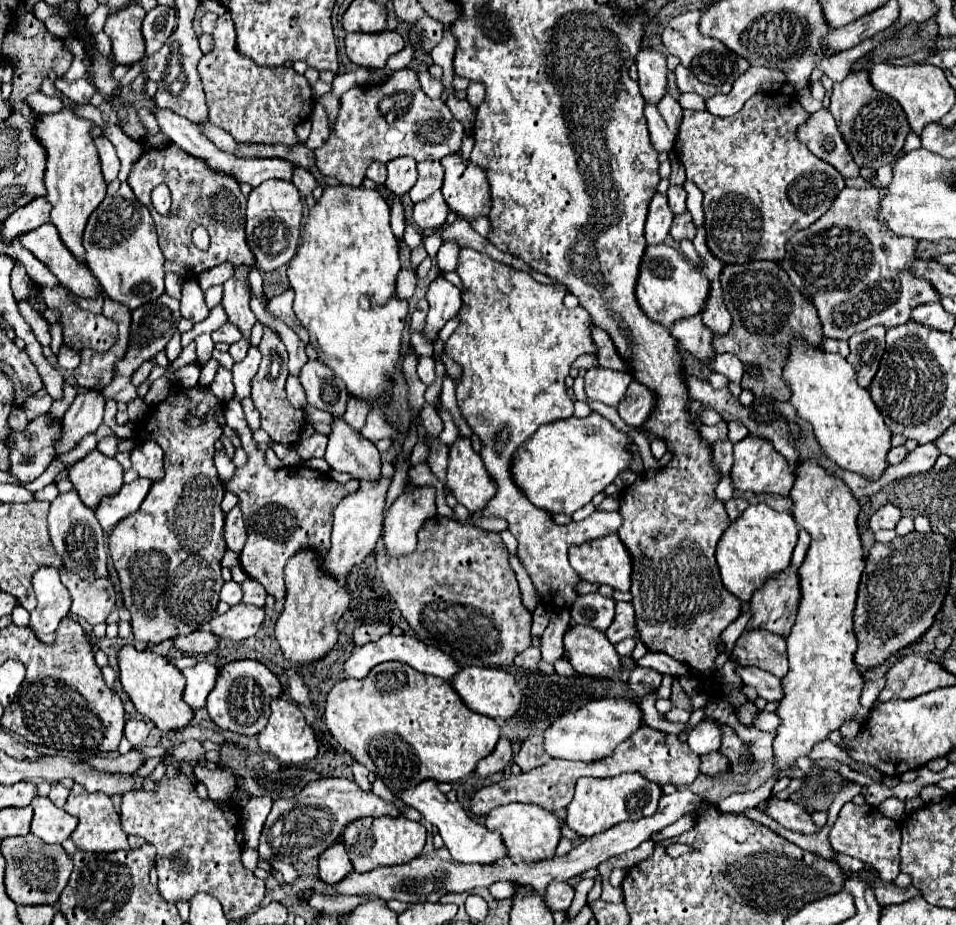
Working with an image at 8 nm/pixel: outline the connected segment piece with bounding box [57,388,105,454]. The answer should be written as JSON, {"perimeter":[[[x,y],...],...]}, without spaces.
{"perimeter":[[[97,388],[75,398],[63,418],[63,436],[57,442],[57,454],[71,450],[85,434],[97,430],[97,426],[103,422],[103,406],[105,400]]]}

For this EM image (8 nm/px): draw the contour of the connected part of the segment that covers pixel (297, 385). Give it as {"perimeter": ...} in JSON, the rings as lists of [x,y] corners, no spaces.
{"perimeter":[[[289,376],[289,378],[287,378],[287,398],[289,398],[291,406],[293,406],[293,408],[297,408],[297,410],[303,410],[303,408],[307,406],[305,390],[303,390],[301,382],[299,382],[297,378],[293,378],[293,376]]]}

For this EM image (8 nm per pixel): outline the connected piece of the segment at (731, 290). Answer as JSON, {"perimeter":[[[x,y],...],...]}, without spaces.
{"perimeter":[[[757,260],[749,264],[727,264],[721,270],[719,280],[723,286],[723,300],[733,322],[727,334],[713,336],[713,350],[735,354],[745,366],[761,366],[761,378],[749,378],[749,384],[743,388],[749,388],[755,396],[769,394],[781,402],[787,402],[791,394],[781,378],[781,368],[791,336],[801,334],[813,346],[819,346],[823,338],[815,306],[791,284],[789,276],[777,262]]]}

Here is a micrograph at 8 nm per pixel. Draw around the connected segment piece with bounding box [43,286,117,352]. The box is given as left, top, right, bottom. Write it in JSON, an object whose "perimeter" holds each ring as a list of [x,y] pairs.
{"perimeter":[[[63,286],[53,290],[43,288],[43,300],[47,308],[61,314],[63,340],[73,350],[93,348],[97,352],[109,350],[117,340],[117,324],[101,314],[89,314],[69,298]]]}

